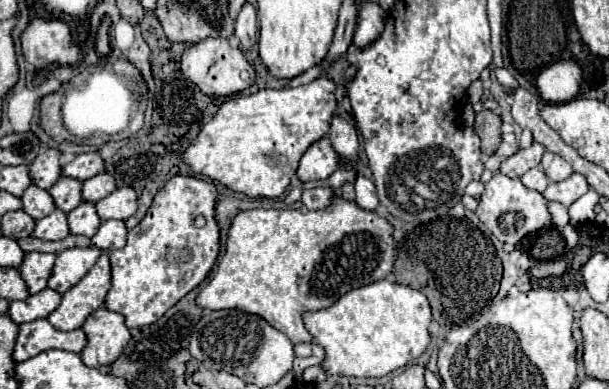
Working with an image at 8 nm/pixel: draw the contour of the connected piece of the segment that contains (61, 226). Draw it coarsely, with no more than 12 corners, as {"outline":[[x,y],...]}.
{"outline":[[59,208],[37,220],[33,236],[69,236],[67,214]]}

